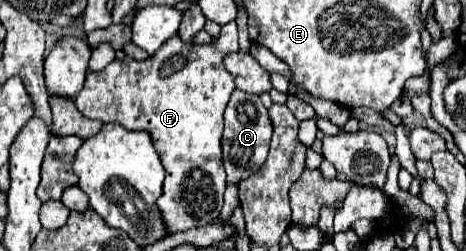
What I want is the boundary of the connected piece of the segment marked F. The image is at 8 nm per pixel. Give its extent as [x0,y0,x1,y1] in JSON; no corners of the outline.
[75,22,239,234]

